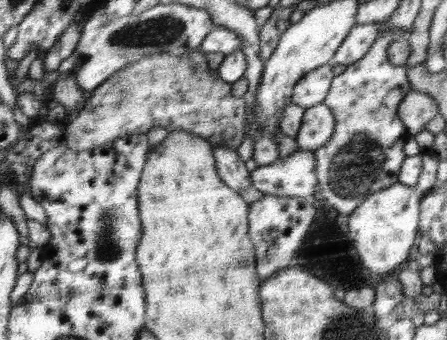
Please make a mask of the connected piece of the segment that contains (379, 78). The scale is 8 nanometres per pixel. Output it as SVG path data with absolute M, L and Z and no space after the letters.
M381 28L377 39L369 52L359 61L348 65L343 73L332 79L330 90L324 102L331 108L336 119L334 132L329 141L313 151L315 173L319 180L318 195L325 201L327 208L333 207L338 213L349 215L369 197L369 195L388 189L398 183L398 175L406 158L403 145L411 137L398 116L399 104L412 89L405 66L391 65L387 56L387 47L401 39L407 33L404 29L388 30Z

